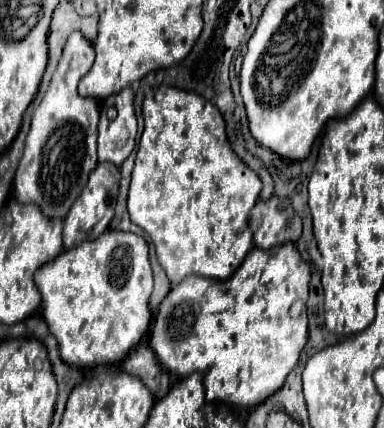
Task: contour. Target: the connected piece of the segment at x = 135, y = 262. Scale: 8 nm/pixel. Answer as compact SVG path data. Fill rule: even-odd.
M106 230L94 240L84 240L72 250L64 250L52 262L40 266L34 282L42 292L42 314L50 332L58 340L60 356L66 364L76 368L96 368L118 364L150 326L148 296L152 292L152 268L148 258L148 244L132 232Z

